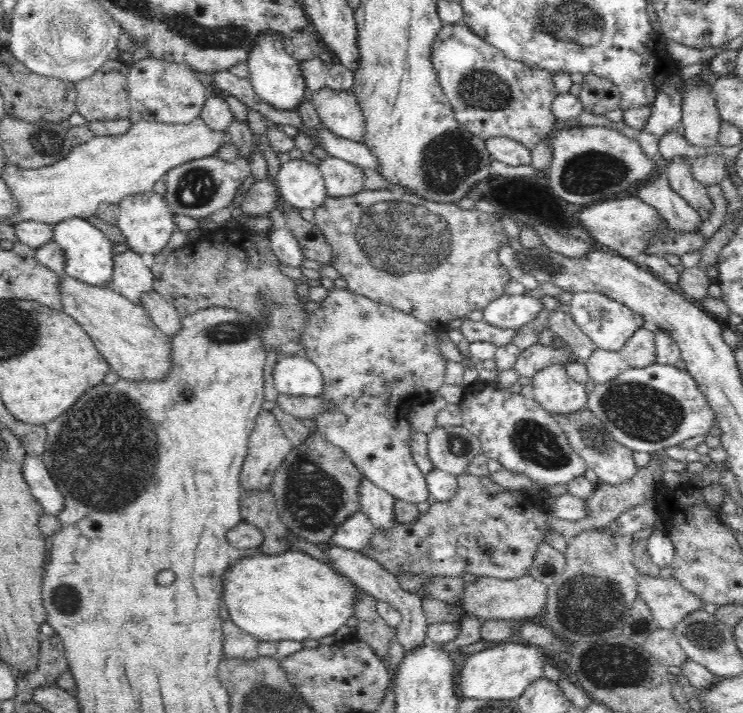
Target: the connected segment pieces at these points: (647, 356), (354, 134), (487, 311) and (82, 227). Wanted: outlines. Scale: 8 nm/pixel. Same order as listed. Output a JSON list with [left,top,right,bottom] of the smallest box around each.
[[620,326,656,368],[310,88,366,144],[484,296,544,330],[52,218,114,286]]

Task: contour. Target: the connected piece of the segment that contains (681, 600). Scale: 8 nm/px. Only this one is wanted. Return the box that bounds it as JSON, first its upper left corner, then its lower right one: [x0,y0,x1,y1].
[638,574,708,630]

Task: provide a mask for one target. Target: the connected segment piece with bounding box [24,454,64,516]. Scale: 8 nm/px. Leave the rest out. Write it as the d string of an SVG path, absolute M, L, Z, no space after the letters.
M28 454L24 460L24 478L34 494L34 498L44 506L44 514L60 514L64 508L64 496L60 494L56 482L52 480L50 472L44 466L40 456Z

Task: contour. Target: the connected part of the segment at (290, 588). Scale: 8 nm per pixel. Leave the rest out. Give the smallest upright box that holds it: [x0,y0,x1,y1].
[222,552,356,642]

